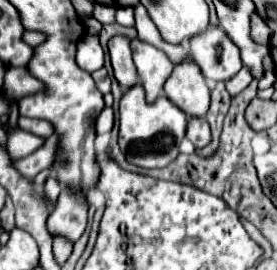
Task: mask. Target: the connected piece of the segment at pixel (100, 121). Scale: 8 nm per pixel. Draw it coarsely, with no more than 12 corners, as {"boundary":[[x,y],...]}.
{"boundary":[[105,107],[95,119],[95,133],[109,133],[113,109]]}

